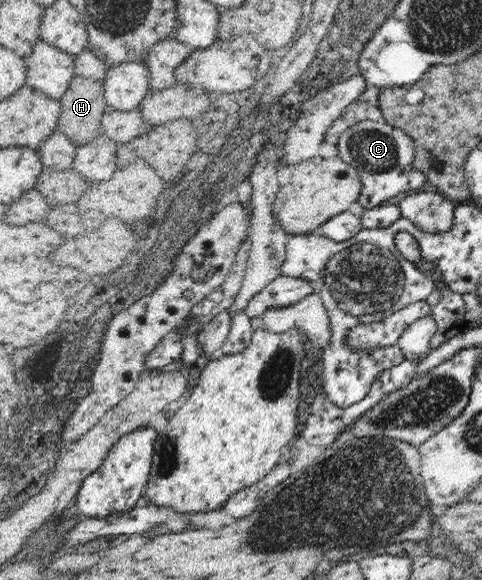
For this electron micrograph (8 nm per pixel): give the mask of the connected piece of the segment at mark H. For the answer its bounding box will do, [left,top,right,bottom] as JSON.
[58,76,109,146]

